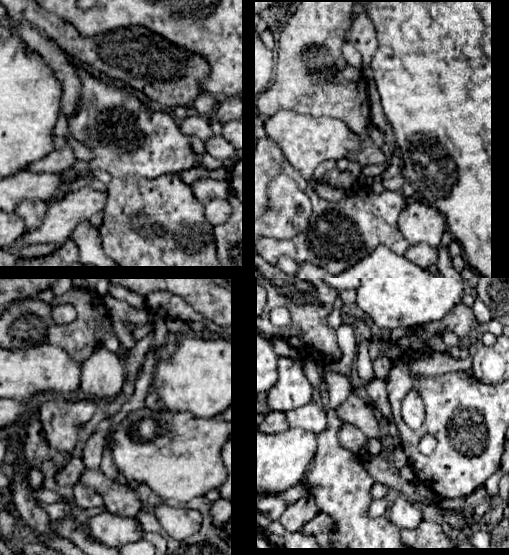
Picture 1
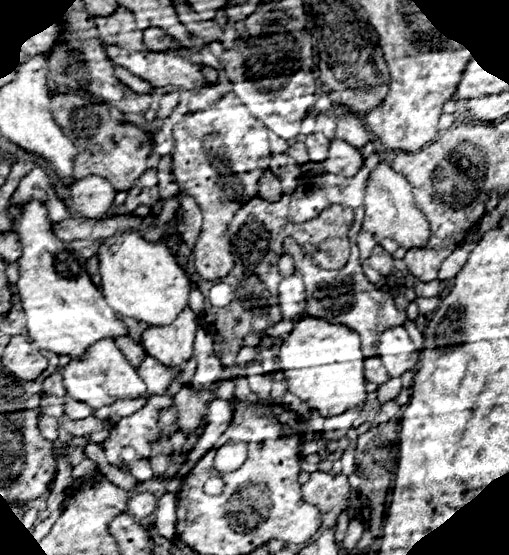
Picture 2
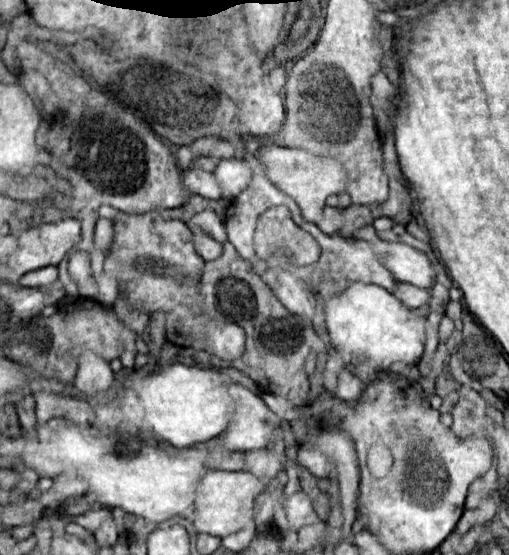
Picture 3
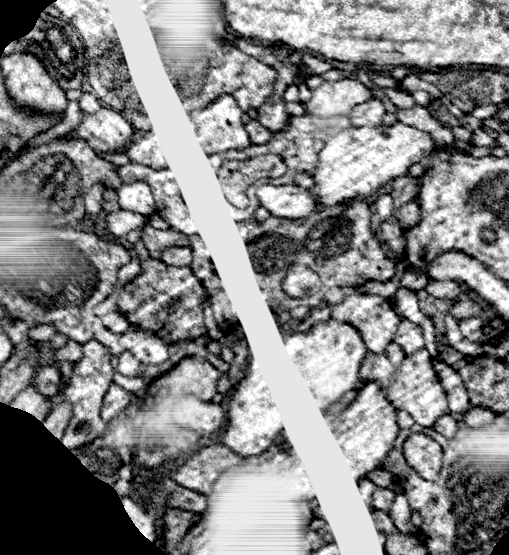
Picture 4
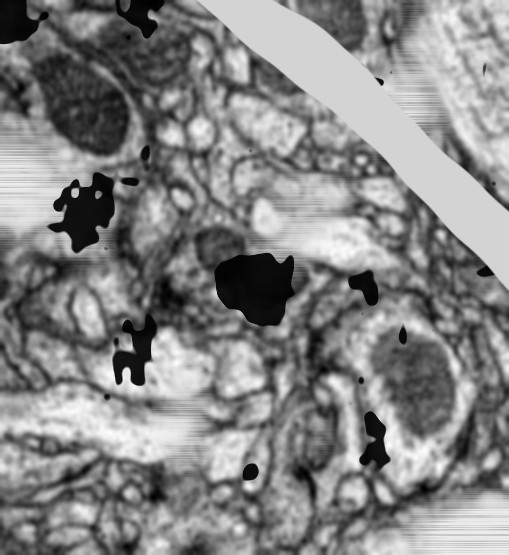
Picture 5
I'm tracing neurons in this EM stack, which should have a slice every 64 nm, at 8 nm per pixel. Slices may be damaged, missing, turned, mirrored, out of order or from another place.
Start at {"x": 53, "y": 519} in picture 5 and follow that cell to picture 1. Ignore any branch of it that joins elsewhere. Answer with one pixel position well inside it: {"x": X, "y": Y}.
{"x": 116, "y": 532}

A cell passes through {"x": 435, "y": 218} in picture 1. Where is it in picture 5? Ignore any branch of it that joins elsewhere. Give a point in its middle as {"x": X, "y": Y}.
{"x": 382, "y": 191}

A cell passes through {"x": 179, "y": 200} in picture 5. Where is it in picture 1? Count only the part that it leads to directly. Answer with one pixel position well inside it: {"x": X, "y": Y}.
{"x": 218, "y": 212}

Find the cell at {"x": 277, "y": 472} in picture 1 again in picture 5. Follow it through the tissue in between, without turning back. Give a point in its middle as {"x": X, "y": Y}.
{"x": 223, "y": 451}

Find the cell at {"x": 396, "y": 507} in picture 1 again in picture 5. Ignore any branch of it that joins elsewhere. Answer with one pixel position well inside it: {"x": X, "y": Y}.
{"x": 353, "y": 495}

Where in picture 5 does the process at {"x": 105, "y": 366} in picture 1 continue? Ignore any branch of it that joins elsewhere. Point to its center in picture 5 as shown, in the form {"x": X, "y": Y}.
{"x": 92, "y": 323}

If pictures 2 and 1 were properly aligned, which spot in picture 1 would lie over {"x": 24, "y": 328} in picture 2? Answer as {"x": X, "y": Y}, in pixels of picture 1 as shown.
{"x": 159, "y": 501}

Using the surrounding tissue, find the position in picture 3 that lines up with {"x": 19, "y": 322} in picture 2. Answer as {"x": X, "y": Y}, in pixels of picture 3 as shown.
{"x": 137, "y": 524}

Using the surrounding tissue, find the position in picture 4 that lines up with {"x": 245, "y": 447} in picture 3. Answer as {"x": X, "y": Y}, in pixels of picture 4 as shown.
{"x": 393, "y": 334}

